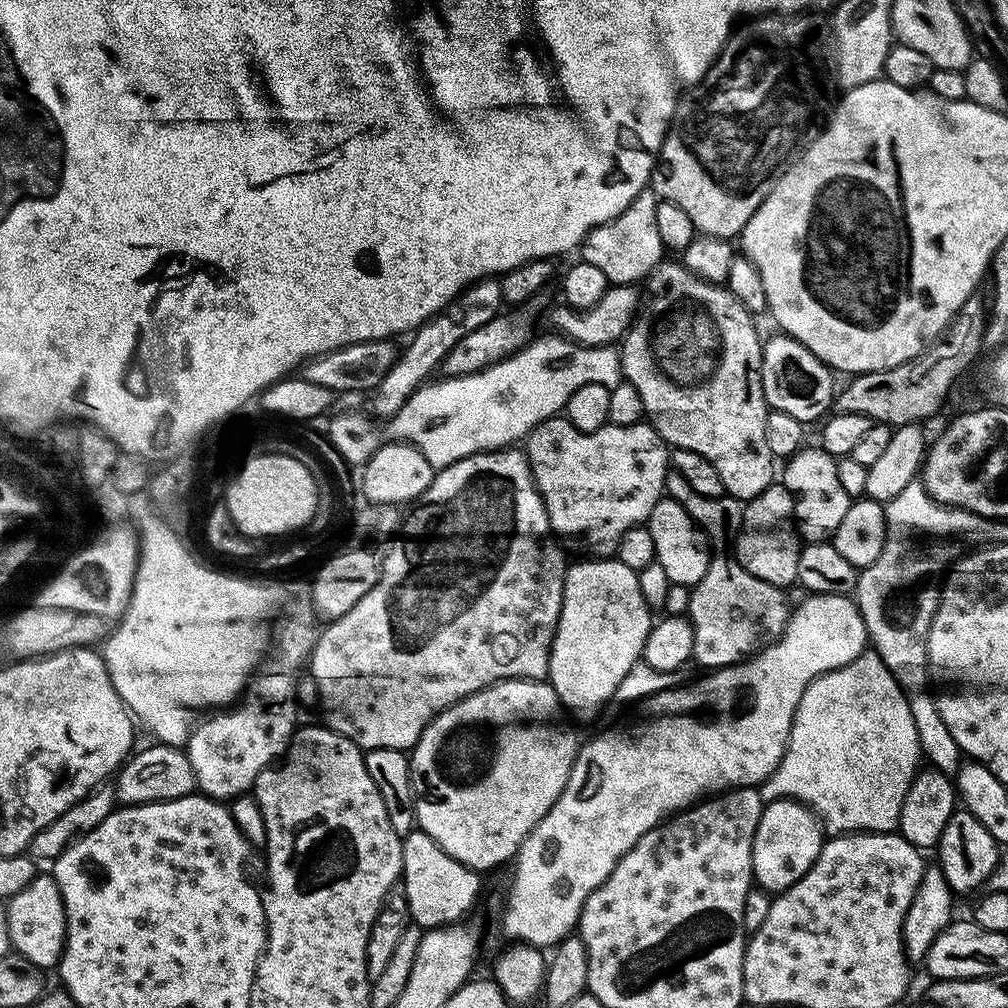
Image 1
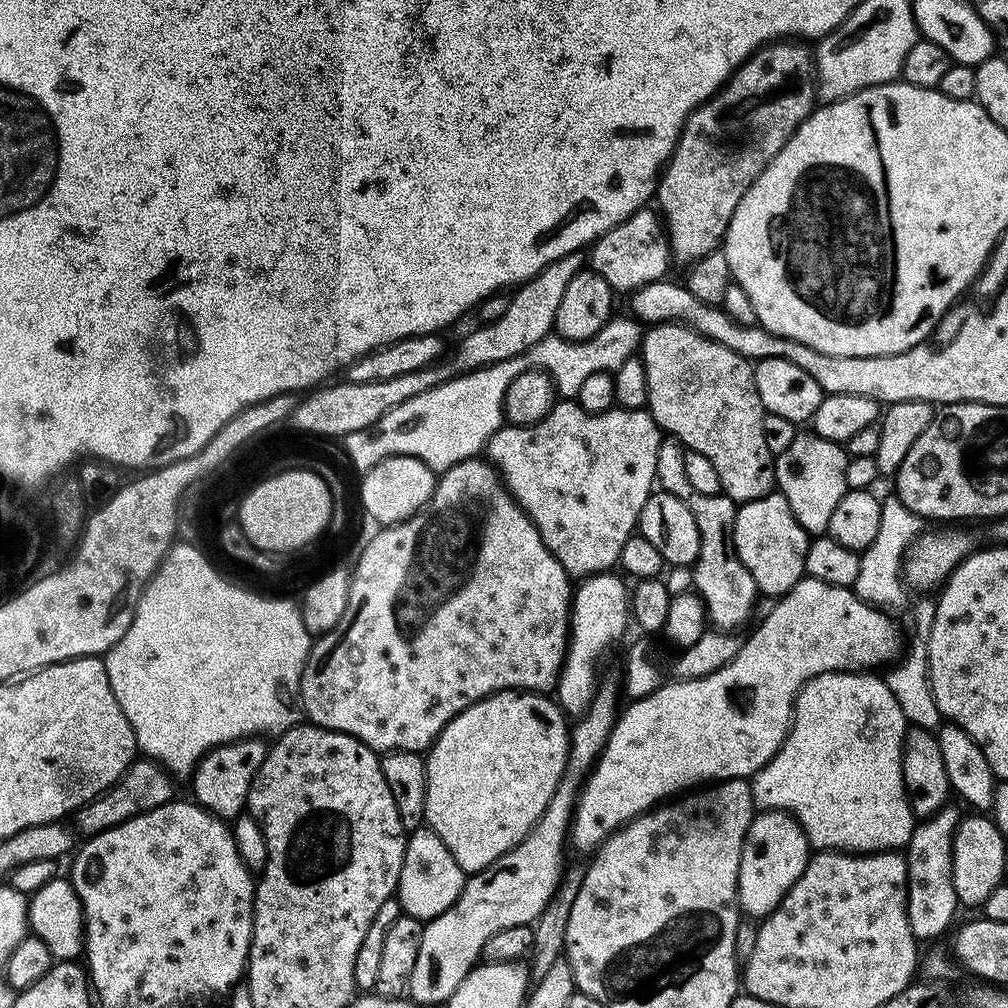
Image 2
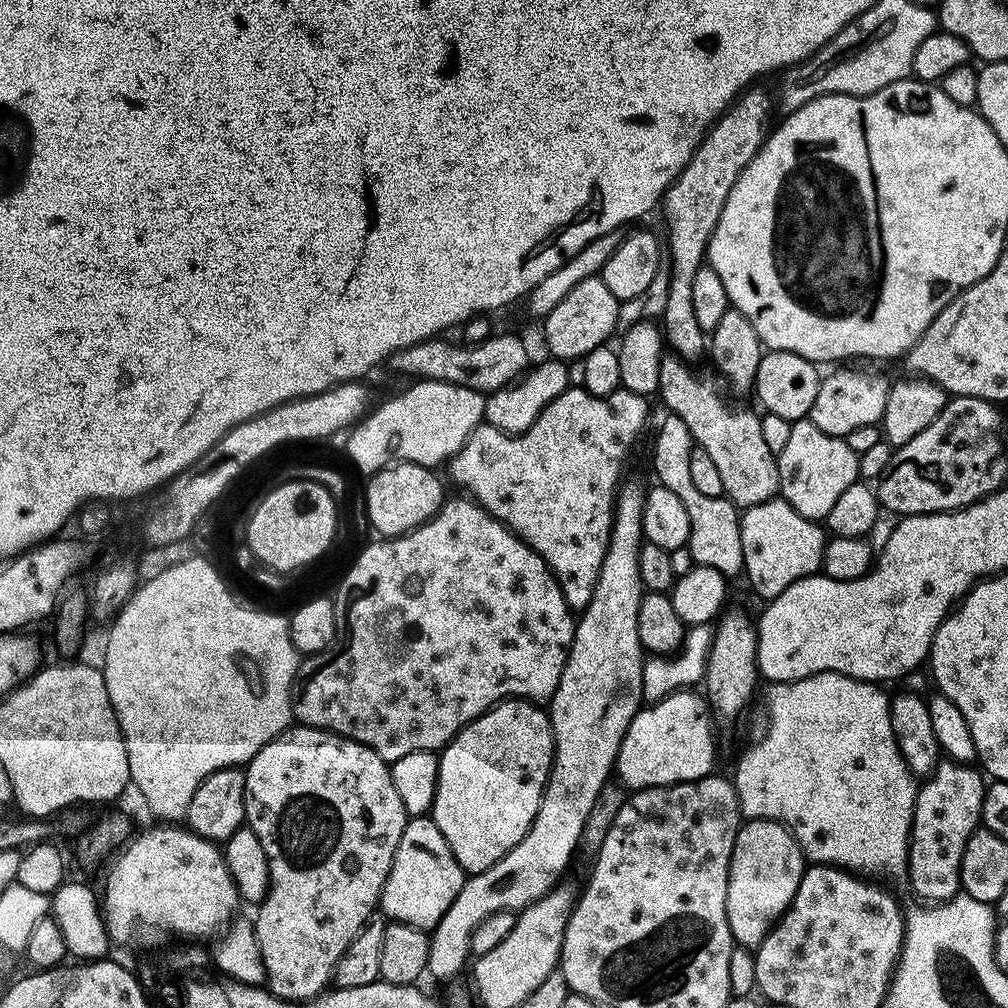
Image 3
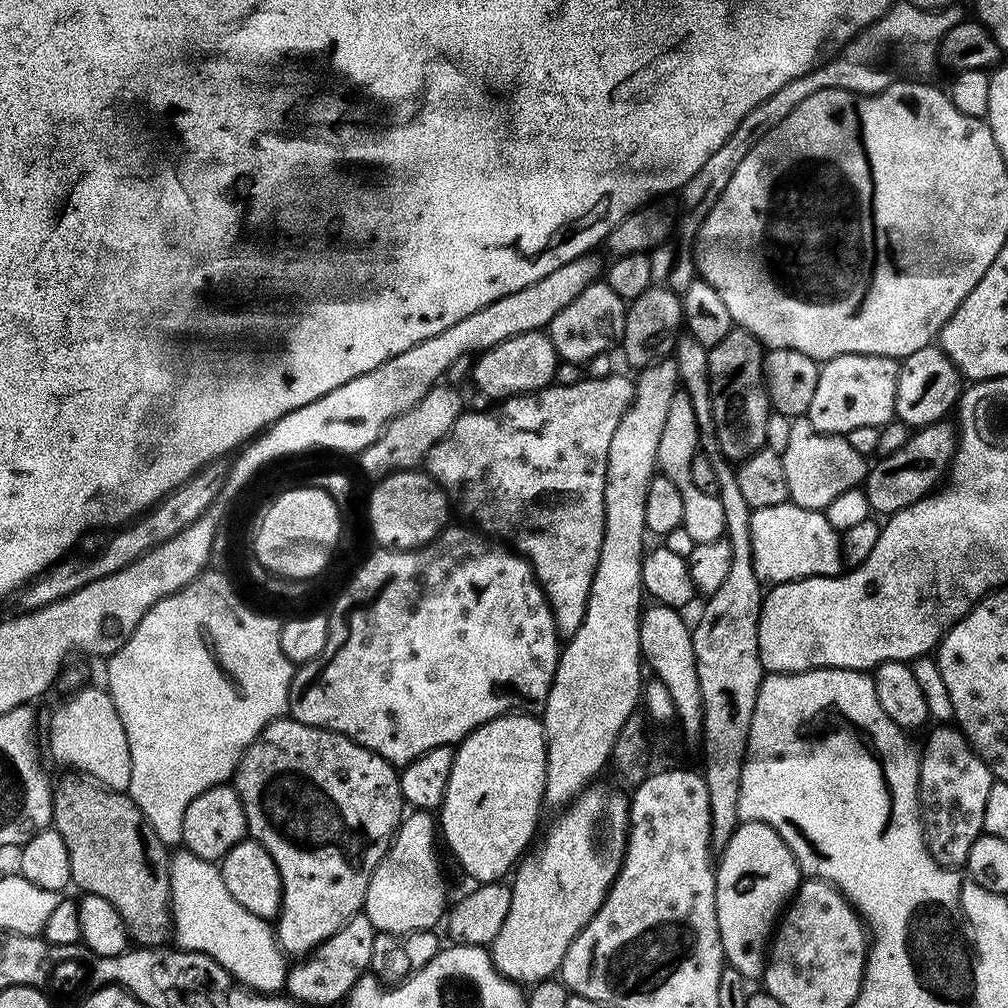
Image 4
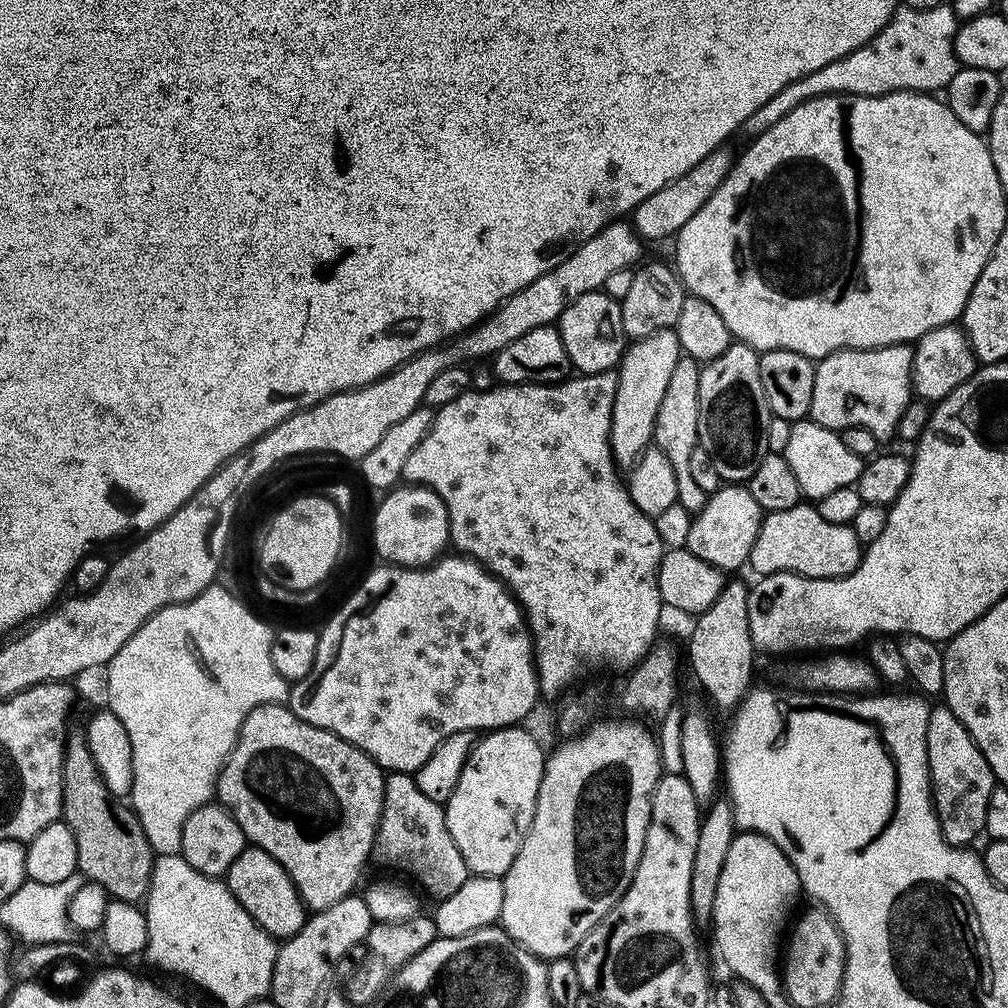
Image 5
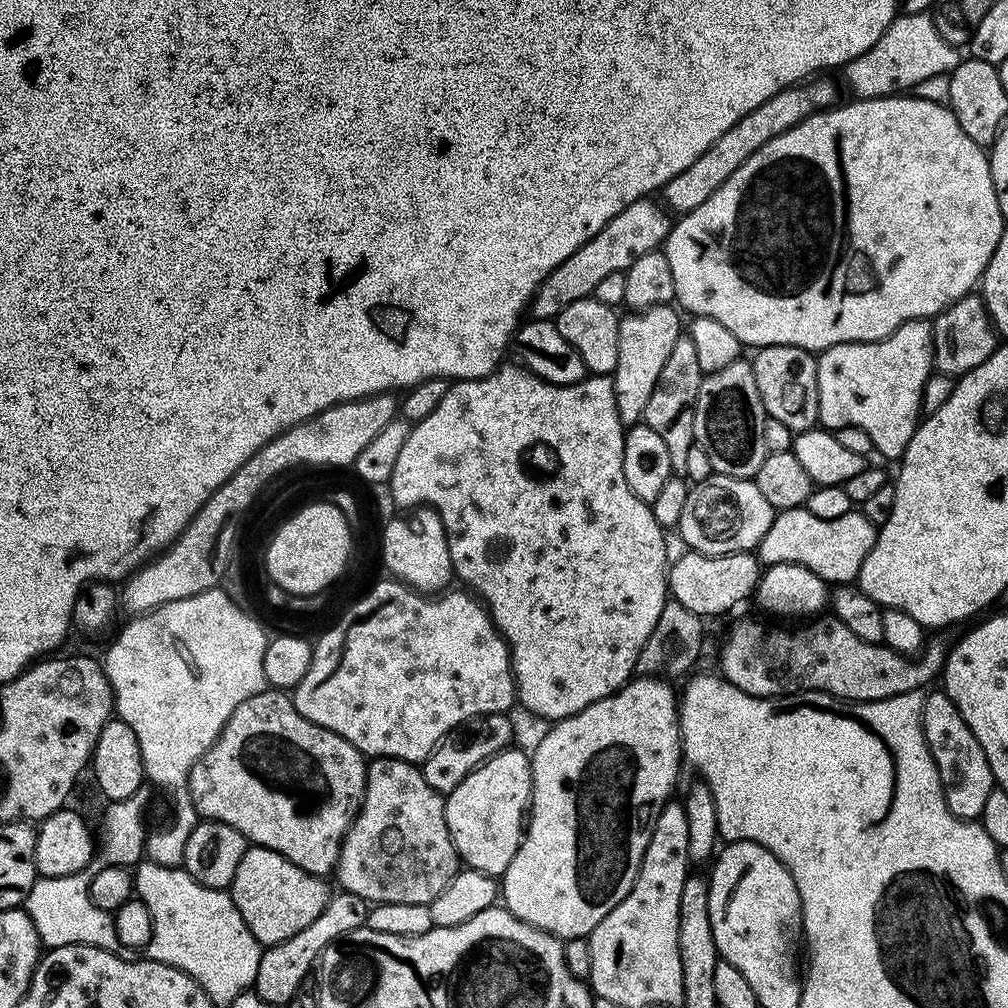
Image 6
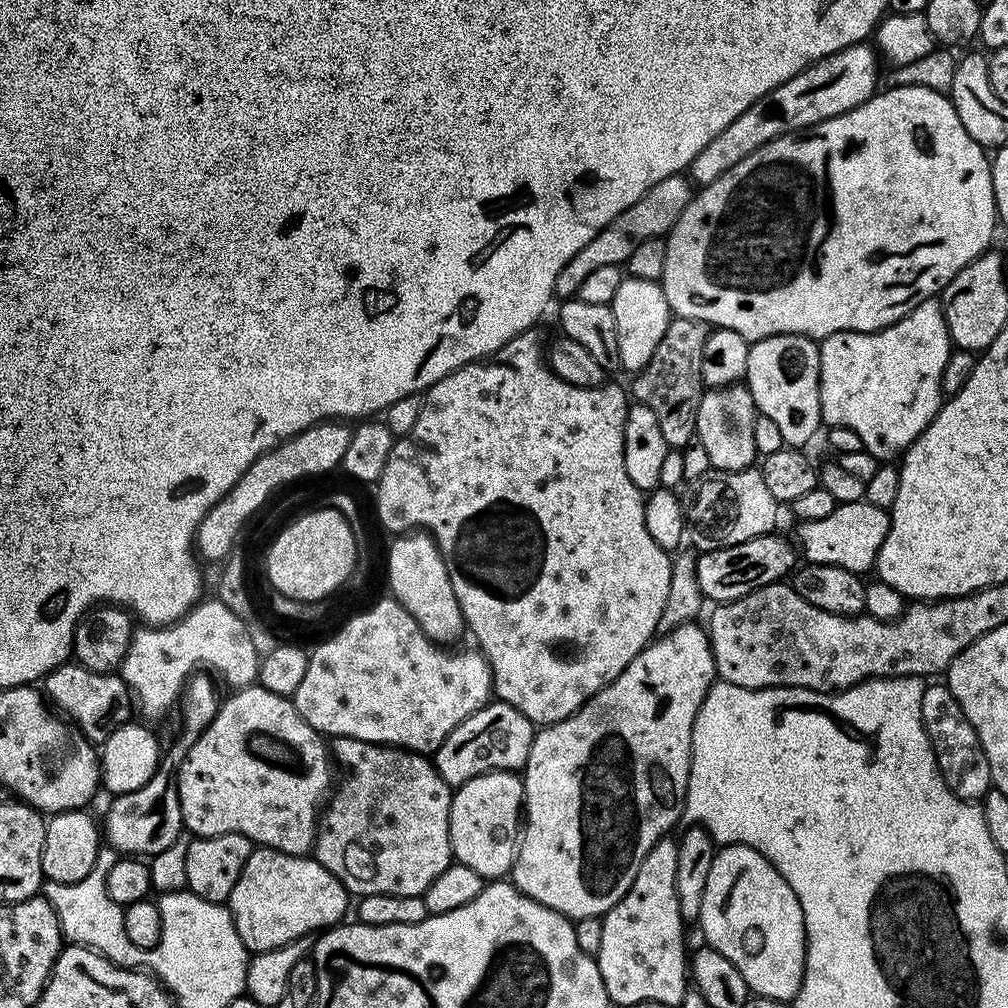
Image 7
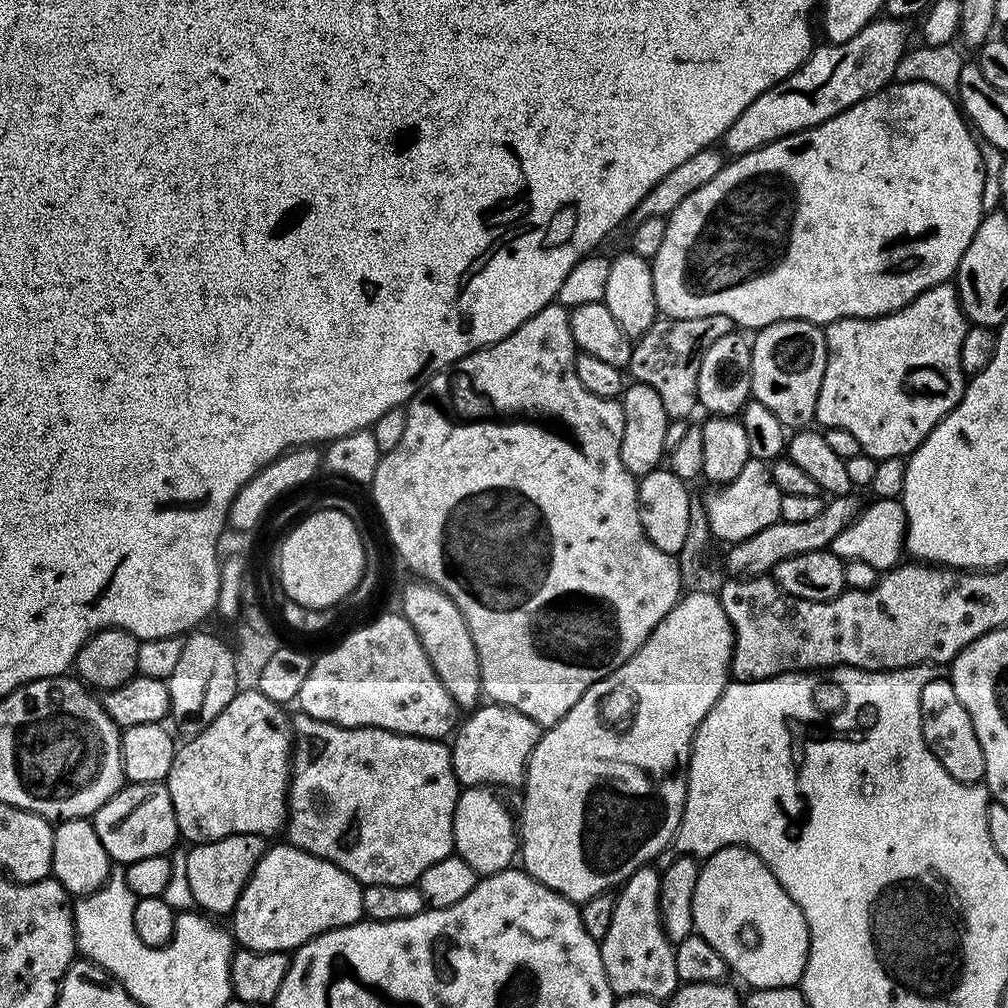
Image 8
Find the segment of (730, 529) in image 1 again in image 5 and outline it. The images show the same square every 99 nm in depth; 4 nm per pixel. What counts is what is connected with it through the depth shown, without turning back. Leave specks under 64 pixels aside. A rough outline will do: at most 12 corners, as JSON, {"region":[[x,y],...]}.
{"region":[[681,355],[658,406],[652,439],[693,514],[706,493],[690,474],[698,446],[701,365]]}

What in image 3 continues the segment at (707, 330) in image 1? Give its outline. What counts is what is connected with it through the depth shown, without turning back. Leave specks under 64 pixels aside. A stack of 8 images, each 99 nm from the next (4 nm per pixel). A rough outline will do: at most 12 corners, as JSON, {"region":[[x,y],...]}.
{"region":[[675,354],[658,399],[718,466],[737,509],[777,499],[760,416],[728,416],[720,388]]}

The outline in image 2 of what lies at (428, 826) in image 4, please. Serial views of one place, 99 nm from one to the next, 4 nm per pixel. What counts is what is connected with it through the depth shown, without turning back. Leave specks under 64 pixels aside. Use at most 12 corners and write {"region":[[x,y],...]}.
{"region":[[436,833],[407,837],[395,895],[427,922],[456,903],[465,872]]}

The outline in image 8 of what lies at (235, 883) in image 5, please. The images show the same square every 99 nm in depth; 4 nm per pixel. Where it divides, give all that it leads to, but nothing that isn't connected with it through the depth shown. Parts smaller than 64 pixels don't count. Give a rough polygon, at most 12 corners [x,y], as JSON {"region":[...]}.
{"region":[[271,845],[230,913],[239,947],[291,953],[359,924],[364,888]]}

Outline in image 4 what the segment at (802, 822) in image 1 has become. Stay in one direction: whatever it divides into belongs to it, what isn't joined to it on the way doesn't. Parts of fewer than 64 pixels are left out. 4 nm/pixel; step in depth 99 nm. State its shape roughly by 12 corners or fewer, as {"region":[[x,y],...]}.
{"region":[[745,820],[719,853],[724,959],[759,981],[802,883],[790,846]]}

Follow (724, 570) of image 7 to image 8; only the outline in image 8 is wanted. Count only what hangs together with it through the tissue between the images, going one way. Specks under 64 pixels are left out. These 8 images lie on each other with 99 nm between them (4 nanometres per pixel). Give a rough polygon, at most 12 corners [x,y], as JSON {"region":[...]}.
{"region":[[859,495],[825,499],[807,522],[777,520],[731,545],[732,578],[767,576],[778,562],[831,549],[854,522]]}

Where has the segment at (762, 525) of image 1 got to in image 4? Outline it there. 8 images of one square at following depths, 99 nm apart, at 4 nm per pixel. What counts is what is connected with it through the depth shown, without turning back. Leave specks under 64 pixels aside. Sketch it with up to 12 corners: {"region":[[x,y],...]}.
{"region":[[794,503],[750,522],[761,585],[845,571],[840,533]]}

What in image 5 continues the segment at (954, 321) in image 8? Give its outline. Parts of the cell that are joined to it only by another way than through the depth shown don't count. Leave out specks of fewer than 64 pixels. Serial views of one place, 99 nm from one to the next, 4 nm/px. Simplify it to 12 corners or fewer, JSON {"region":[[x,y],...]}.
{"region":[[907,344],[831,352],[811,420],[892,440],[914,400]]}

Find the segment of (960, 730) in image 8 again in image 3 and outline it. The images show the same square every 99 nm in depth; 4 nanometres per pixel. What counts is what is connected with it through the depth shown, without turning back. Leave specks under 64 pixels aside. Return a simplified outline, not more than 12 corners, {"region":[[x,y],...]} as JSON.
{"region":[[941,759],[919,785],[906,880],[924,899],[961,891],[981,827],[979,767]]}

